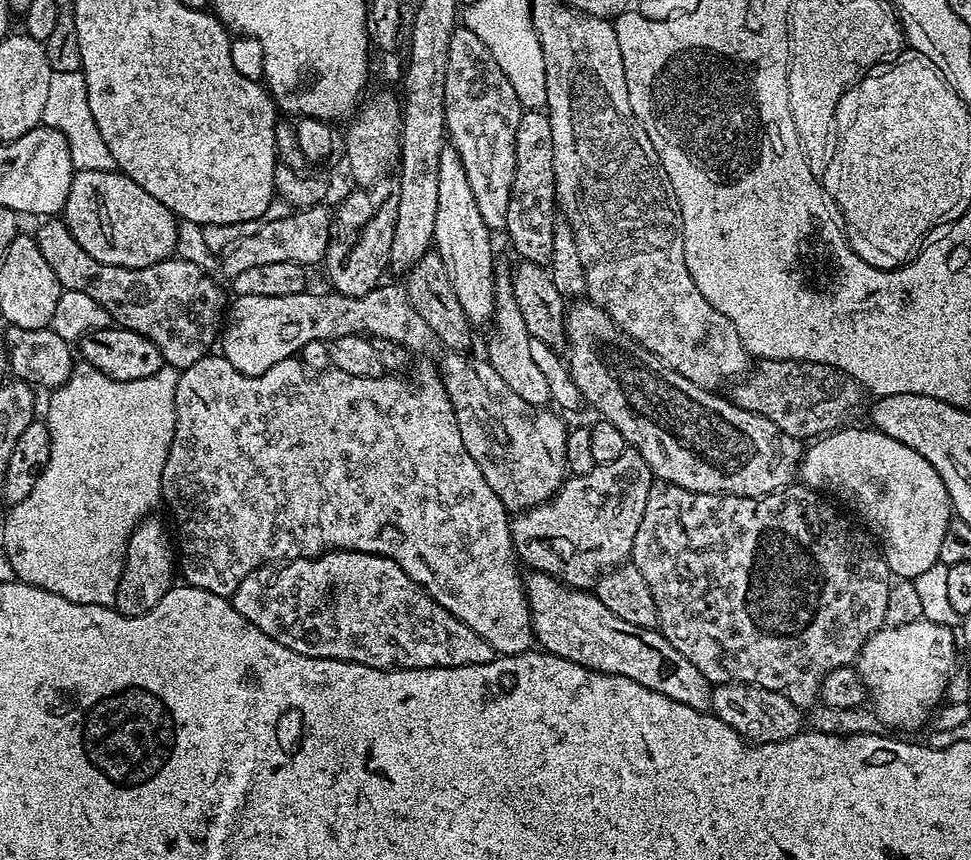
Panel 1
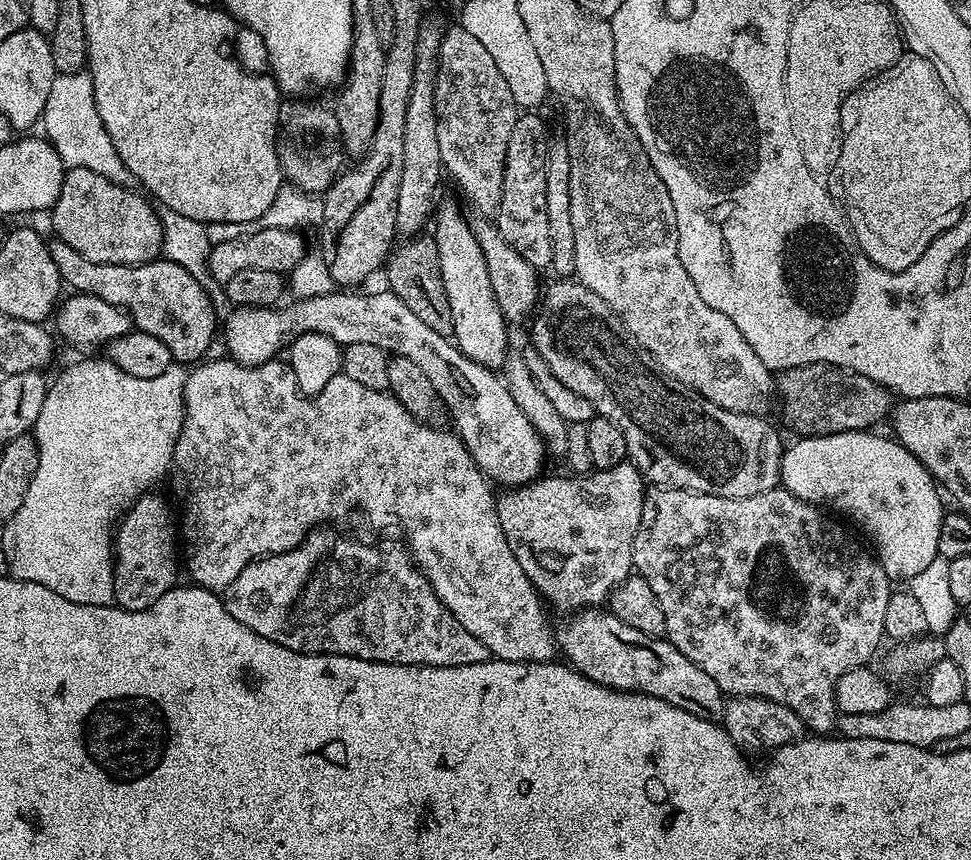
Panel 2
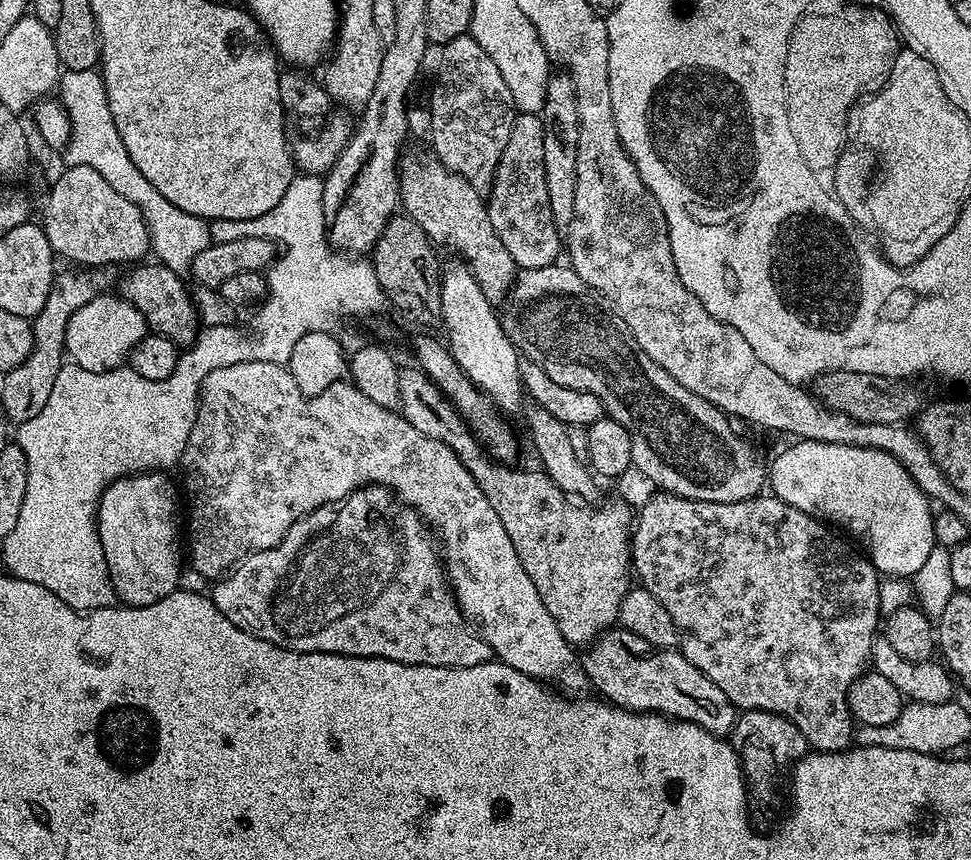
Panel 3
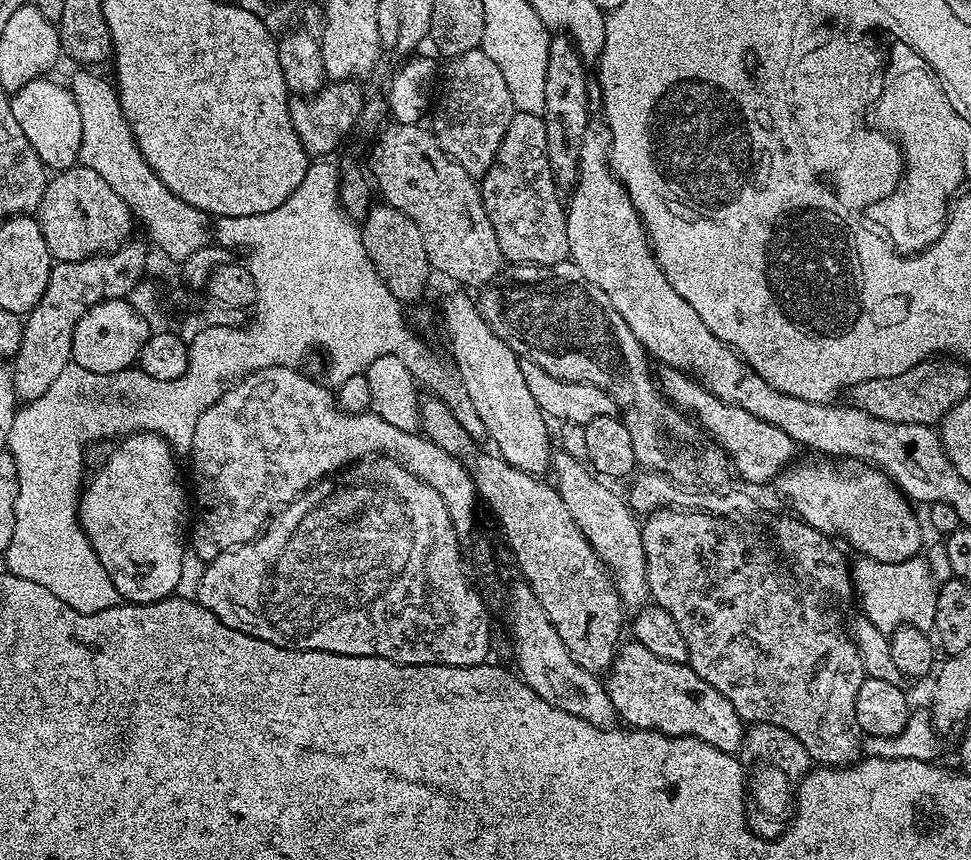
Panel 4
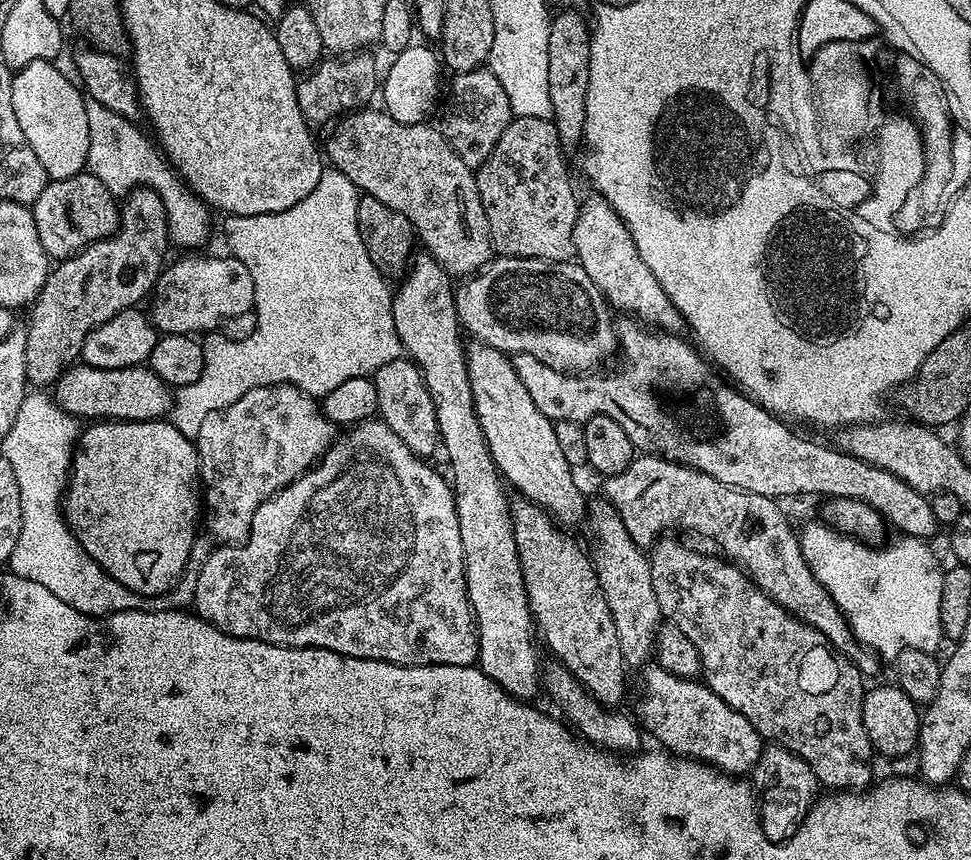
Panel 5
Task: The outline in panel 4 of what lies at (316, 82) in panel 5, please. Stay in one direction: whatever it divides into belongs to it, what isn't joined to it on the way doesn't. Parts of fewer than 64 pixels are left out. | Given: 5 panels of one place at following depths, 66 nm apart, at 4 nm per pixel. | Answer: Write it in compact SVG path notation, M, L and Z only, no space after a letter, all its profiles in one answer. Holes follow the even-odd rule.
M333 80L309 96L293 95L288 101L290 120L309 157L328 158L360 122L366 93L355 80Z

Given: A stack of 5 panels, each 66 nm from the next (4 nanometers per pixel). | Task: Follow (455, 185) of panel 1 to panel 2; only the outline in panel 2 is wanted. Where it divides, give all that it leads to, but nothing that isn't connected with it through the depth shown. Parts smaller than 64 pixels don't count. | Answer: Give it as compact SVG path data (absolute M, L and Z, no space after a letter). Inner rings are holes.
M437 207L434 224L435 220L438 266L442 270L442 286L450 302L451 339L462 350L462 354L466 354L466 358L491 370L499 369L510 355L510 324L498 306L498 298L494 298L494 286L490 286L490 272L486 270L486 260L482 258L482 246L478 246L478 238L470 220L460 213L458 207Z

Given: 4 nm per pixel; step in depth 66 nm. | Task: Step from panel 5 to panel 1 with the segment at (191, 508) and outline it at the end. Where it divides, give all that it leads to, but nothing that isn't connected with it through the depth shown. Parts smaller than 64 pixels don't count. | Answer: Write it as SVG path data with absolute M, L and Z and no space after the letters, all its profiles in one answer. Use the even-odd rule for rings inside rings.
M153 518L141 520L140 525L132 531L124 555L124 569L116 591L116 611L123 616L146 614L158 602L162 602L162 594L166 594L174 586L172 572L177 571L178 564L174 559L174 540L169 529Z

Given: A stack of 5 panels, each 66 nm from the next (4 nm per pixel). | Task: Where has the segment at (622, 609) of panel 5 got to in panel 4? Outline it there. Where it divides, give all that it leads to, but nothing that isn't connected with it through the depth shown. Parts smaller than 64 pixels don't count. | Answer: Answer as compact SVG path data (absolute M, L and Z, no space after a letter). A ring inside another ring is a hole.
M562 450L553 451L550 465L551 475L556 475L554 487L559 492L566 510L574 518L578 530L590 542L594 554L608 568L617 593L625 609L640 610L649 603L648 579L646 578L646 556L642 550L642 527L637 513L633 512L627 499L607 488L603 479L597 478L585 461L570 458Z

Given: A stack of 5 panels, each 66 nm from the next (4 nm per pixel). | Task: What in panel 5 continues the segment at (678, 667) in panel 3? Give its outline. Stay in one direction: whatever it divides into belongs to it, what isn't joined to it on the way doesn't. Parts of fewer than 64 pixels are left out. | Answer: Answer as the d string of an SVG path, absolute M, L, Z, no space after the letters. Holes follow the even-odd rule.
M659 666L645 667L643 672L638 724L660 743L657 745L673 754L702 760L722 772L751 773L760 757L762 737L748 719L722 702L722 698L699 679L675 676Z

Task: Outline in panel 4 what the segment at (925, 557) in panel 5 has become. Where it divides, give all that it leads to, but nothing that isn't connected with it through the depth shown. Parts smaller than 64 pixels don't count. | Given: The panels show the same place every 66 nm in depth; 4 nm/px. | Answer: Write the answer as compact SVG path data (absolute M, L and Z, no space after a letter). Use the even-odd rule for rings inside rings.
M867 558L857 561L854 564L854 588L858 593L858 600L860 596L861 606L864 607L863 615L874 622L878 630L891 634L904 624L925 630L932 628L938 583L932 576L926 559L913 558L897 564Z

